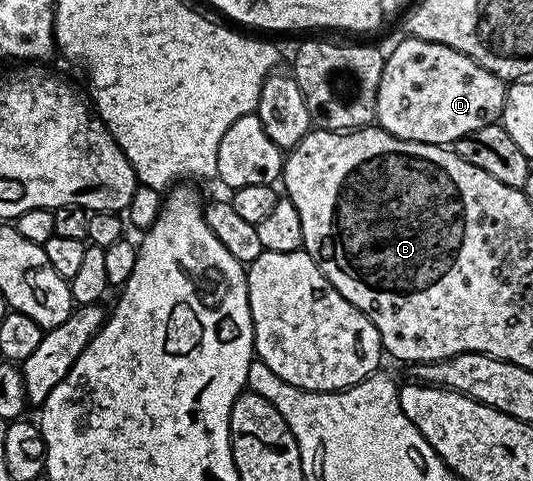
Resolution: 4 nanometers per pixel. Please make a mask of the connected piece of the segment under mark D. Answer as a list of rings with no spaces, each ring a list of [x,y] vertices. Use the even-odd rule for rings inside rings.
[[[405,36],[393,51],[388,51],[385,59],[383,76],[379,80],[375,122],[399,140],[449,146],[479,128],[494,125],[501,117],[506,89],[506,83],[499,76],[487,72],[487,68],[471,60],[471,56],[455,48],[447,48],[447,44]]]

